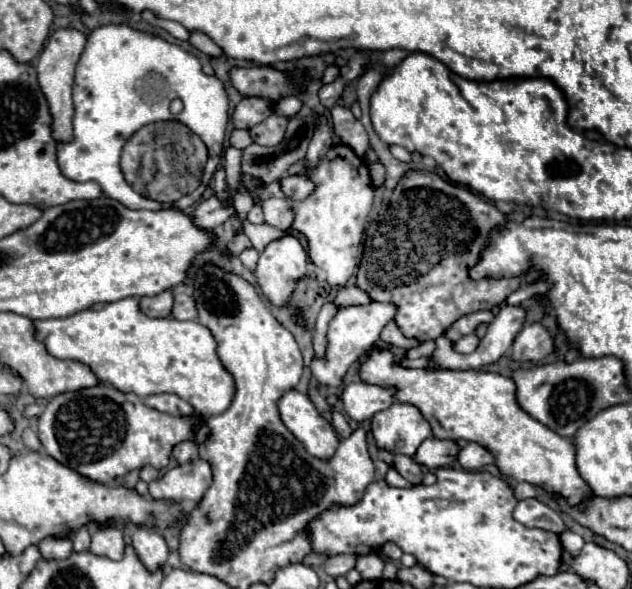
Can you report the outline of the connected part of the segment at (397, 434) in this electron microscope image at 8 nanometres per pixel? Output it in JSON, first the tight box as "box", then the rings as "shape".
{"box":[371,403,433,457],"shape":[[[393,403],[373,417],[371,433],[377,447],[415,457],[419,445],[433,435],[431,425],[415,405]]]}

